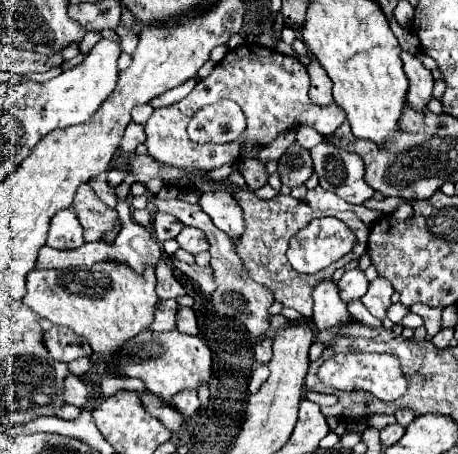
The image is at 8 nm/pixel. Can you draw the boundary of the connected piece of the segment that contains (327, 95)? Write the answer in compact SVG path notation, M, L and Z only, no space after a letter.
M312 58L312 62L308 64L306 70L312 80L310 100L316 104L330 104L332 102L332 82L328 80L328 74L324 72L324 68L318 64L316 58Z

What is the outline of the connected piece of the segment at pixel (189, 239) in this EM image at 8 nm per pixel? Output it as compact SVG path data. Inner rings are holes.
M182 230L176 236L176 242L180 244L182 250L186 250L186 252L190 252L194 256L210 248L210 244L208 244L208 240L206 240L206 236L204 236L202 230Z

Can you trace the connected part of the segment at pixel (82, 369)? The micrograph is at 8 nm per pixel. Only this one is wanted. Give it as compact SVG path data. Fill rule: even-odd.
M84 356L84 358L78 358L78 360L70 362L70 364L68 364L68 368L70 368L70 372L72 372L72 374L76 374L76 376L82 376L82 374L86 374L86 372L90 370L90 358L88 358L88 356Z

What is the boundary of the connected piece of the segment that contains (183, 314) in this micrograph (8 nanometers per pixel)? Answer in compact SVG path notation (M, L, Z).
M180 306L176 324L178 324L178 330L184 334L198 334L198 322L196 322L196 314L192 308Z

